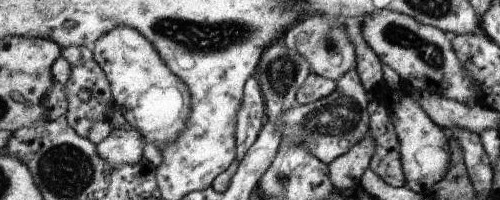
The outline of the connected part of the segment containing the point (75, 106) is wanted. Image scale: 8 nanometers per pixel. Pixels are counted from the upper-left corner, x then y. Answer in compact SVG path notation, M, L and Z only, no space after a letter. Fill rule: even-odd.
M67 46L61 49L62 56L73 65L73 73L68 82L68 110L63 119L72 126L77 133L87 138L94 123L99 120L107 120L107 109L109 102L113 102L113 90L110 80L103 71L102 66L95 61L94 53L88 47Z

